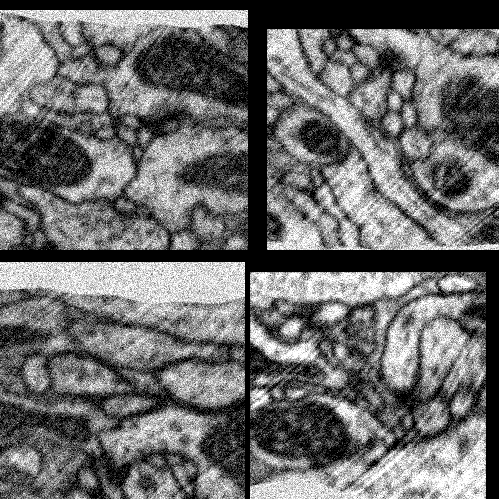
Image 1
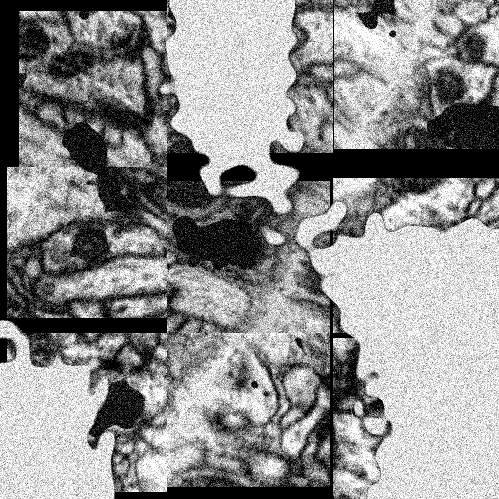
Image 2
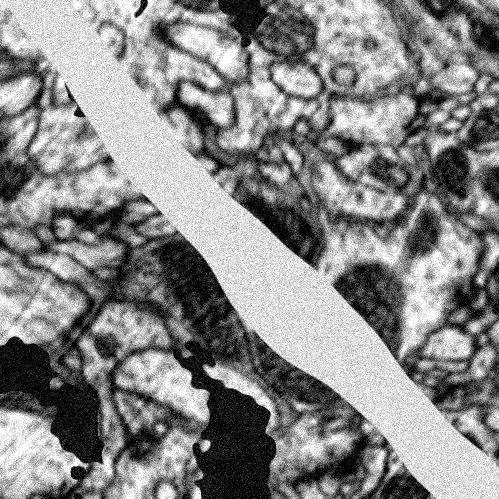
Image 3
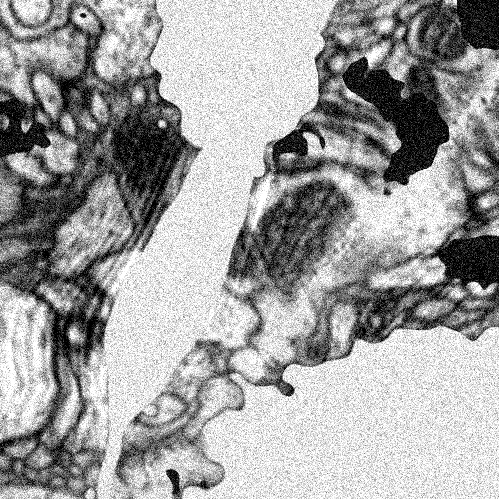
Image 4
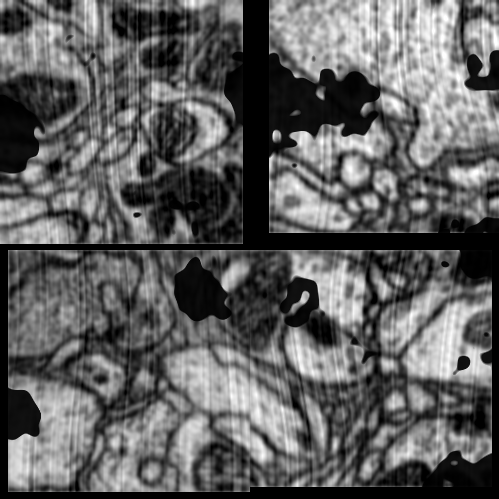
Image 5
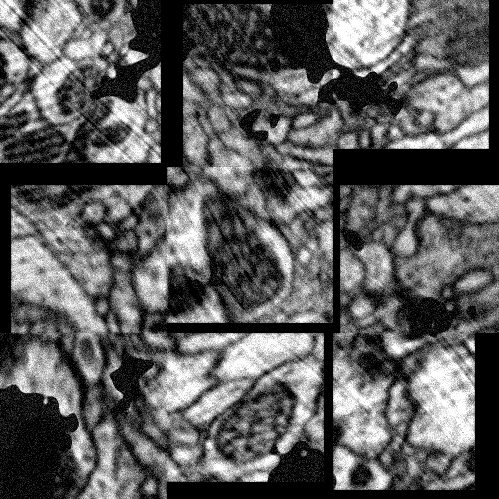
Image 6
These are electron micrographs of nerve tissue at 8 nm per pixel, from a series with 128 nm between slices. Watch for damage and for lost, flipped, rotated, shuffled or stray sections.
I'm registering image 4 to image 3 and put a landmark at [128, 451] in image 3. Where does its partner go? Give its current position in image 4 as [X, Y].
[82, 363]

